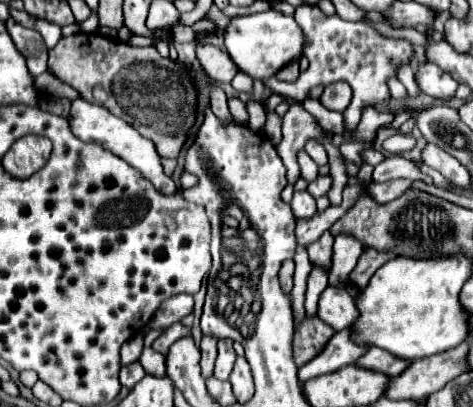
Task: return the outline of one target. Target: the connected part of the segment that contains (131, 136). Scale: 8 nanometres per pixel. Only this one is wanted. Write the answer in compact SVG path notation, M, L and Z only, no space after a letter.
M75 100L73 106L71 106L71 116L69 116L69 124L71 124L71 130L73 134L83 140L83 142L97 142L101 144L103 148L109 148L113 154L121 156L127 164L131 164L133 168L137 168L159 192L163 194L173 194L177 192L177 186L175 182L163 172L163 166L161 166L161 158L157 156L157 150L153 146L151 140L139 136L137 130L133 130L131 124L125 124L125 120L113 116L105 106L99 106L99 104L89 104L87 100Z

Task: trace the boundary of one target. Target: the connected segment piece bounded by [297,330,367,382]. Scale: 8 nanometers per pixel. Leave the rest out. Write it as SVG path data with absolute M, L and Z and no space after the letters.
M349 330L335 332L329 340L329 344L323 348L323 352L317 354L317 358L309 360L309 364L301 366L297 372L299 382L305 382L309 378L335 372L347 364L353 364L367 348L361 348L359 344L349 340Z

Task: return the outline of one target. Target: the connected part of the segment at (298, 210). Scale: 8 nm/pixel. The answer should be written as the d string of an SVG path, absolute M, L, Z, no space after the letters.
M295 190L293 200L291 200L291 210L293 210L293 216L297 218L309 218L317 212L315 198L307 190L301 190L301 192Z

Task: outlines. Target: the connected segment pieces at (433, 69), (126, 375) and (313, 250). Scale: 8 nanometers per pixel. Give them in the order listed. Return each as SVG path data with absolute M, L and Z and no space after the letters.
M421 64L417 70L417 84L423 94L429 94L439 100L451 100L457 92L457 80L449 72L437 68L437 64Z
M133 362L133 364L129 364L129 366L123 366L123 368L121 368L121 374L119 374L121 386L133 388L143 376L145 376L145 370L141 368L139 362Z
M329 232L321 234L319 240L307 244L307 252L309 252L309 260L313 264L319 264L319 266L325 266L329 268L331 266L331 256L333 256L333 236Z

